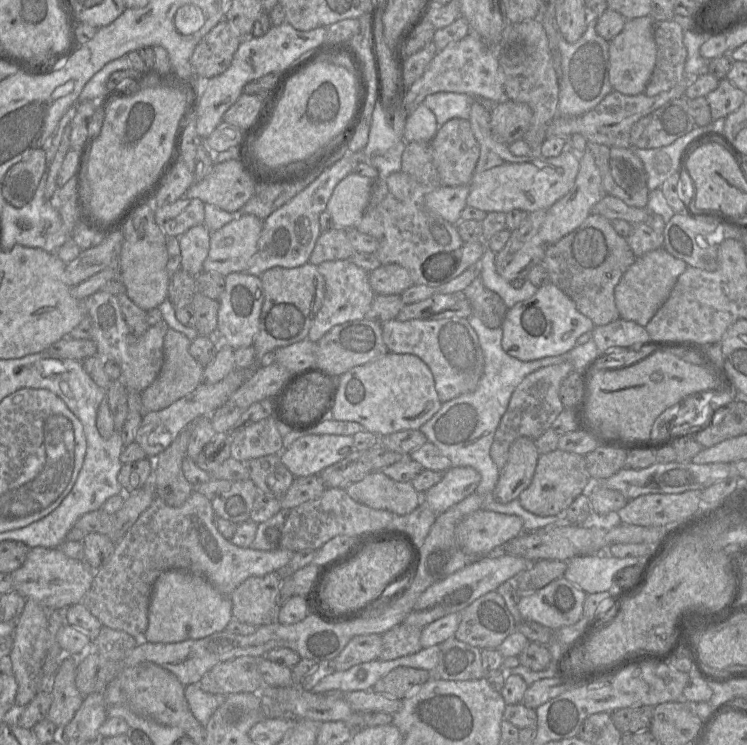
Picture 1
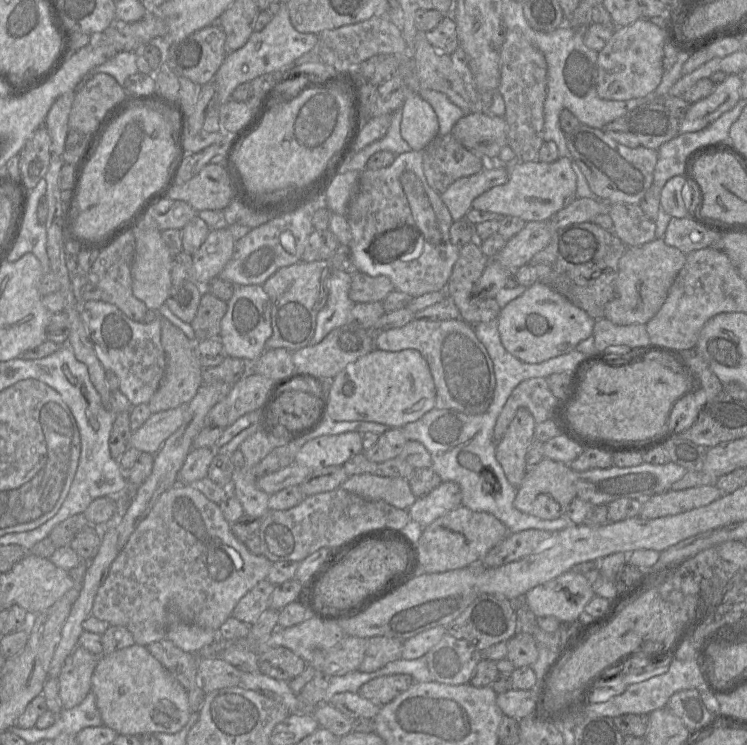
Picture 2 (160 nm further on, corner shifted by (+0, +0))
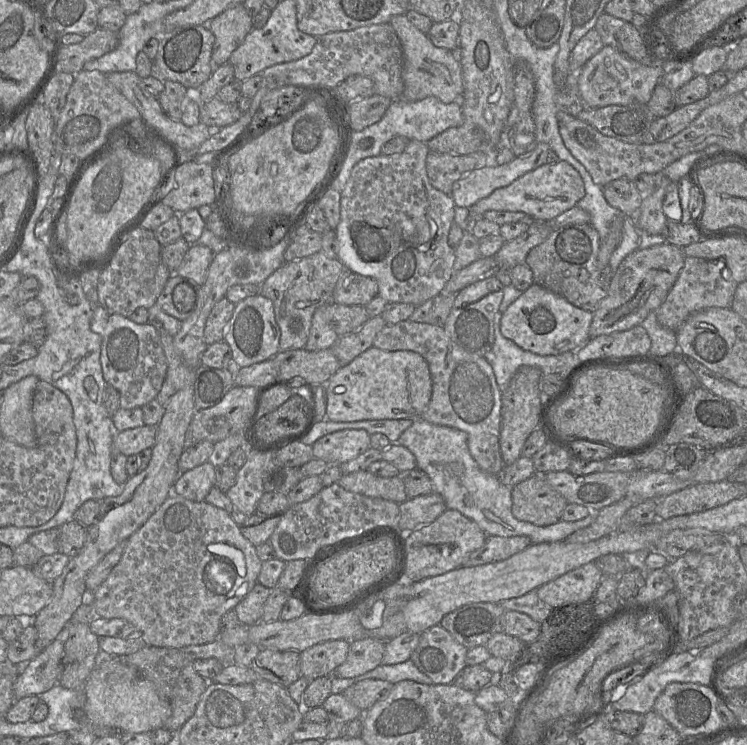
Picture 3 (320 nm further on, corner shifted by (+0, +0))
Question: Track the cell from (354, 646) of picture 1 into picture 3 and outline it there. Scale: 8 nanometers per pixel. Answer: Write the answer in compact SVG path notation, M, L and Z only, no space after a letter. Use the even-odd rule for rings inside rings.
M329 640L313 645L300 653L300 675L313 680L322 676L333 676L334 671L347 658L350 642L346 640Z

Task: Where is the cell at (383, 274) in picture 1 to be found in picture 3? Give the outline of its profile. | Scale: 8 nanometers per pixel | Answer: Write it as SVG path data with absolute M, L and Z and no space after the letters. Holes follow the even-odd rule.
M344 269L333 293L332 302L346 306L365 306L378 295L378 284L348 269Z

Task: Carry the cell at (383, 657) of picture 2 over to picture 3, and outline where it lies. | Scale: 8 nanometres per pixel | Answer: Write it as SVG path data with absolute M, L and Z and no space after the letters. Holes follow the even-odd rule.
M364 638L351 640L347 658L333 675L340 678L353 678L370 672L382 664L385 642Z

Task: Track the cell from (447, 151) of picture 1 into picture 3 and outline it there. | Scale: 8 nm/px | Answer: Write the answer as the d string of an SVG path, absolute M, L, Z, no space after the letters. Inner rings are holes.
M429 151L426 158L426 172L430 184L447 195L451 195L456 181L479 165L477 155L455 155Z

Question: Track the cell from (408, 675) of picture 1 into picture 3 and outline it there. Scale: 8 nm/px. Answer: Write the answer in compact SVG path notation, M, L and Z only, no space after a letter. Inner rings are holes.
M380 679L359 681L342 692L345 698L363 712L370 709L376 702L385 700L394 684Z

